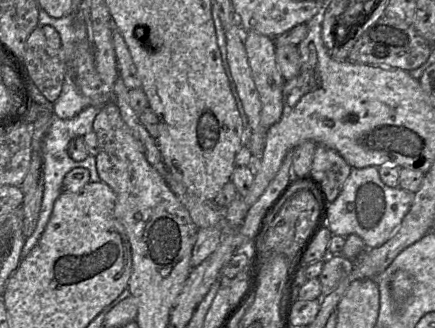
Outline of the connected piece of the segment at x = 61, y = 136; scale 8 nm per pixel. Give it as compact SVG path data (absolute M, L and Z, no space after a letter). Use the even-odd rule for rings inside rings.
M88 105L79 114L71 119L59 119L54 115L42 142L42 170L44 186L39 217L33 233L25 240L21 250L21 259L28 255L43 233L53 210L54 203L63 190L63 179L69 171L76 167L82 167L89 171L89 181L101 181L96 169L96 157L88 155L83 161L74 161L71 159L68 153L68 146L72 139L79 136L83 137L85 134L93 130L93 122L98 112L99 108Z

